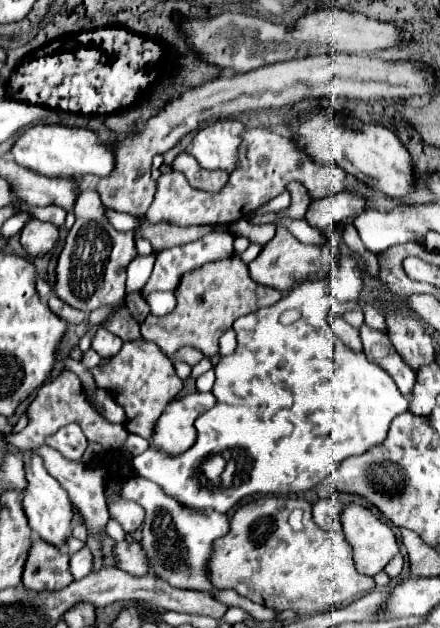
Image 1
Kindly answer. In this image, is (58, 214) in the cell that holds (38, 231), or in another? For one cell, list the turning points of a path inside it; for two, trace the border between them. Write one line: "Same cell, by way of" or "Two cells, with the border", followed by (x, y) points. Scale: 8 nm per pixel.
Two cells, with the border (30, 214), (42, 222), (52, 222), (58, 228)

